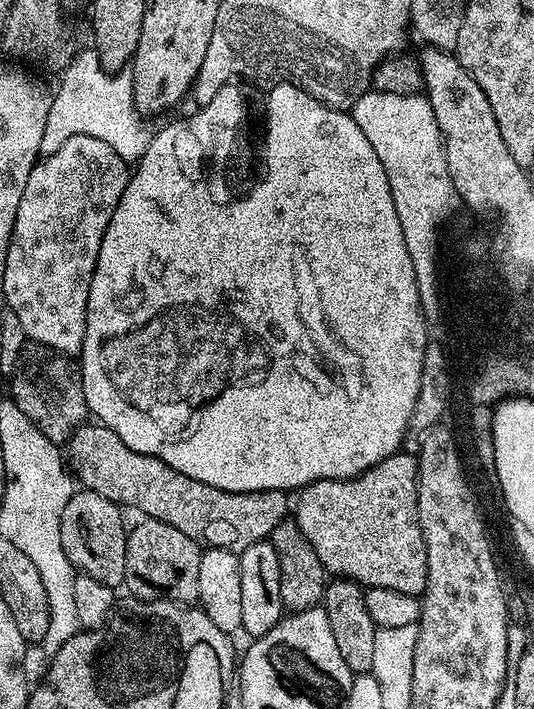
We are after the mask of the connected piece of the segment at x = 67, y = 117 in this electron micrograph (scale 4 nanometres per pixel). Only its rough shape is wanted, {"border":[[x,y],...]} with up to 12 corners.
{"border":[[92,46],[54,88],[41,157],[70,138],[139,160],[154,132],[132,73],[107,72]]}

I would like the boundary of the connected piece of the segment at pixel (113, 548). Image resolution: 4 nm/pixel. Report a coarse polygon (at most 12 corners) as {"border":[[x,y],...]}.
{"border":[[73,491],[62,550],[113,590],[126,574],[121,505]]}

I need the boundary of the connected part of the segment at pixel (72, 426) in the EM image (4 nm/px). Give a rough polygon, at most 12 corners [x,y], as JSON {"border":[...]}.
{"border":[[25,347],[10,398],[63,445],[89,419],[79,363]]}

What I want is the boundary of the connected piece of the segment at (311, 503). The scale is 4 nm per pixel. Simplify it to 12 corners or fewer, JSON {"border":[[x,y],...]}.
{"border":[[418,459],[299,489],[325,573],[420,598]]}

